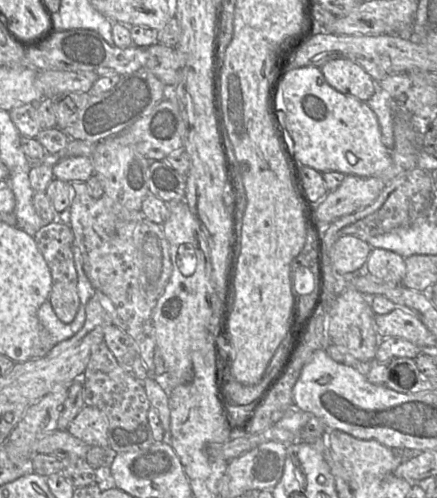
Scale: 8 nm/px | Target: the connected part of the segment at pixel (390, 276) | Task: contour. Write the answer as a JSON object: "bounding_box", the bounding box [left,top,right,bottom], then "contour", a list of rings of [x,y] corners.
{"bounding_box":[365,248,406,283],"contour":[[[372,248],[365,271],[387,283],[401,283],[406,273],[405,258],[392,251]]]}

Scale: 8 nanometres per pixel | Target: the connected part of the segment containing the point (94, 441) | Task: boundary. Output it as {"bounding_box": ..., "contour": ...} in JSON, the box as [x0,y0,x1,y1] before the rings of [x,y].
{"bounding_box":[67,405,108,448],"contour":[[[85,405],[67,431],[88,446],[108,448],[108,420],[100,409]]]}

